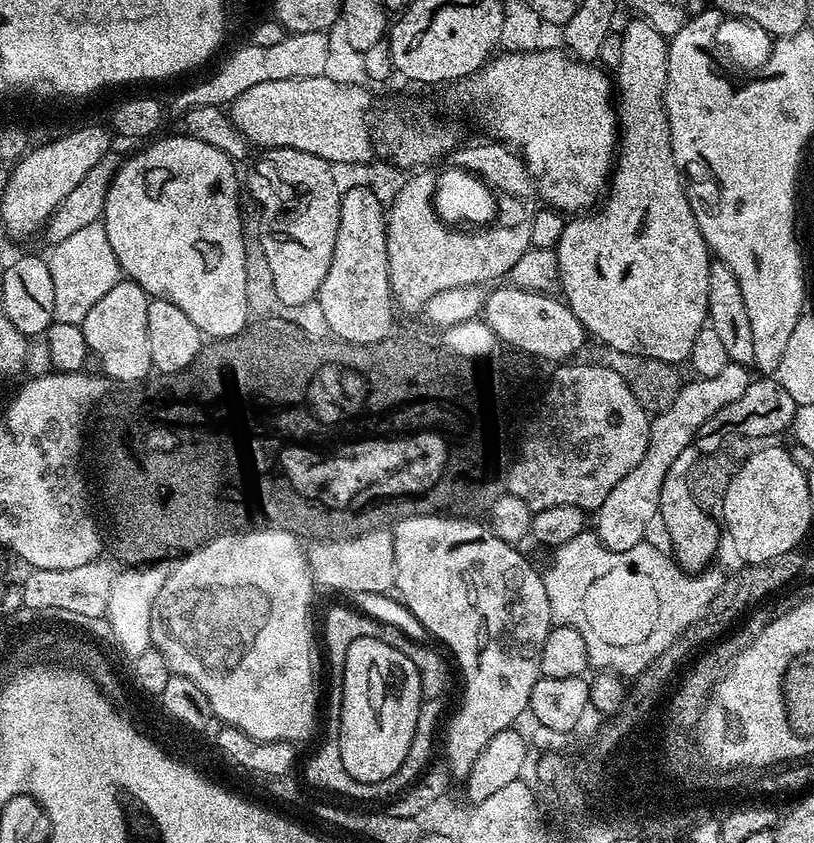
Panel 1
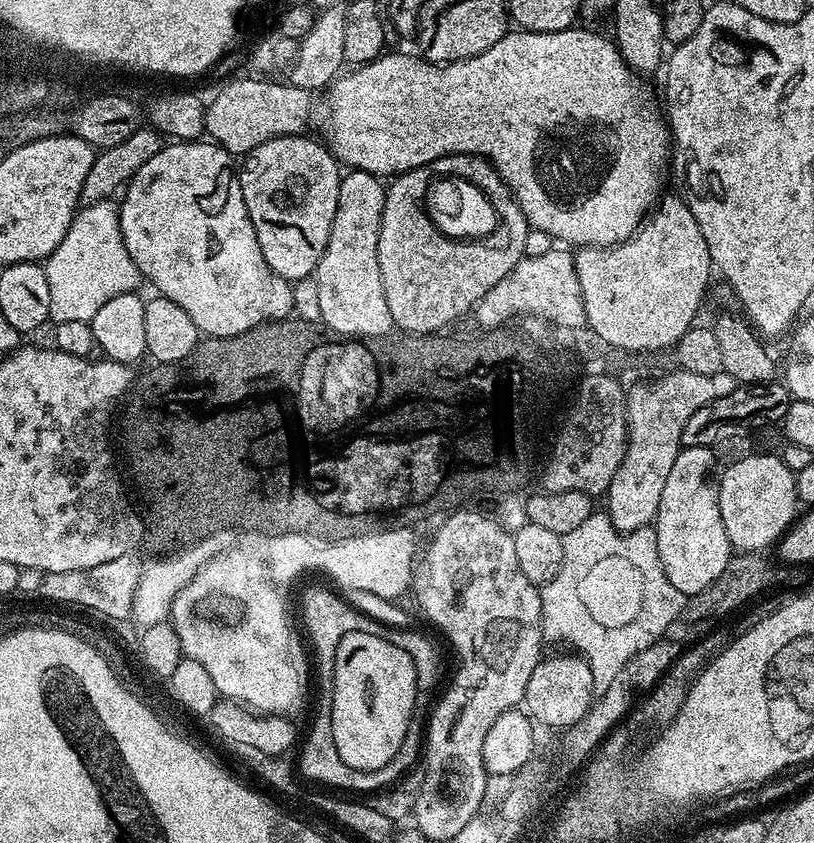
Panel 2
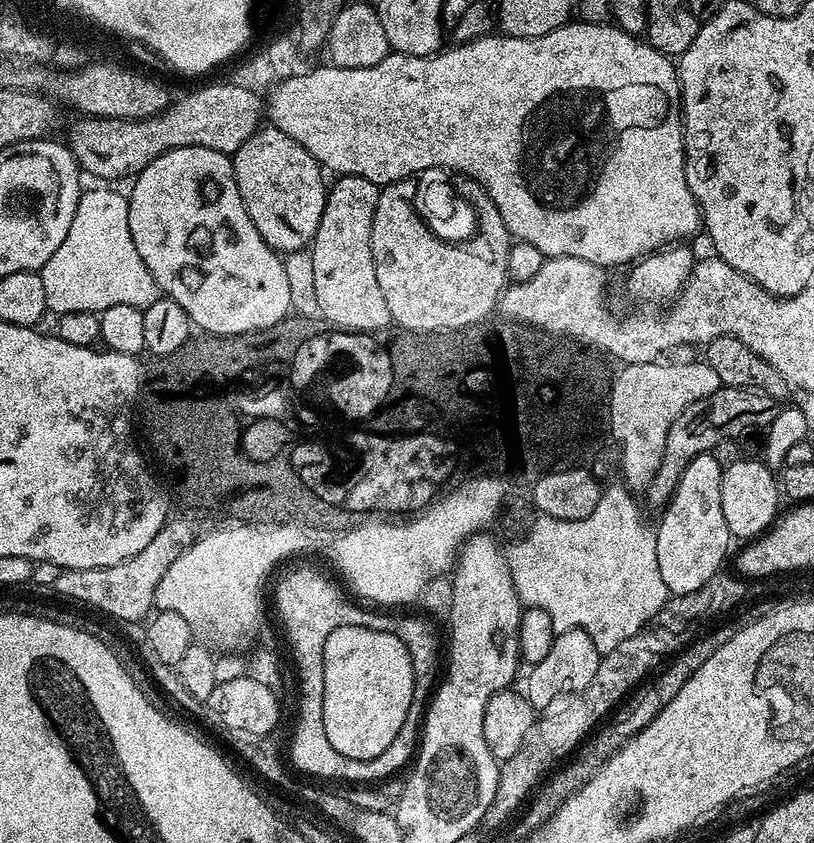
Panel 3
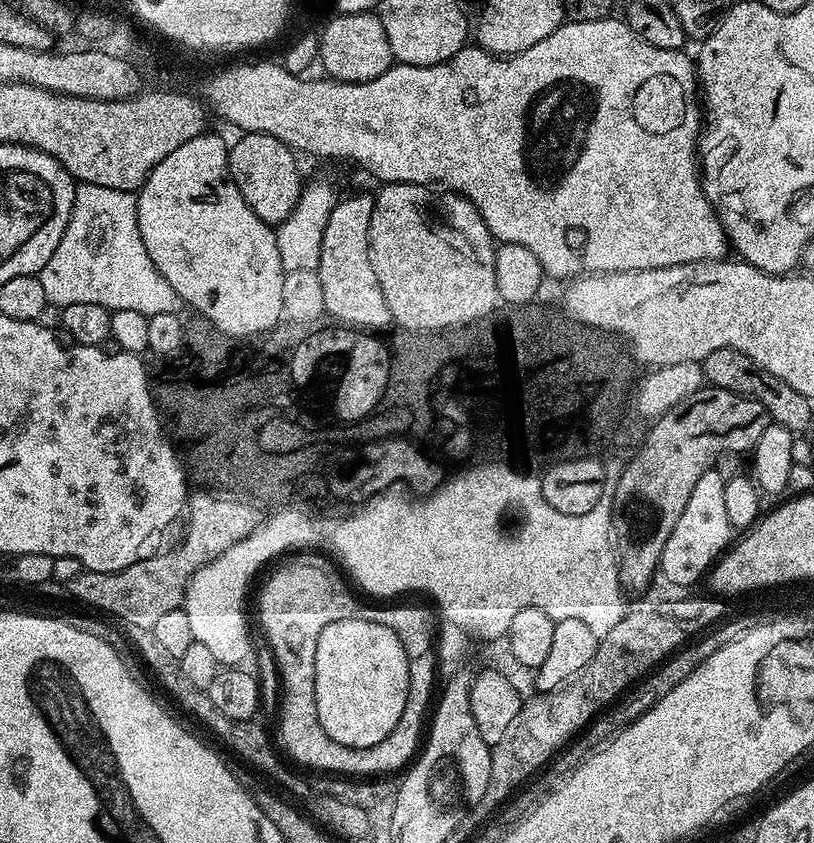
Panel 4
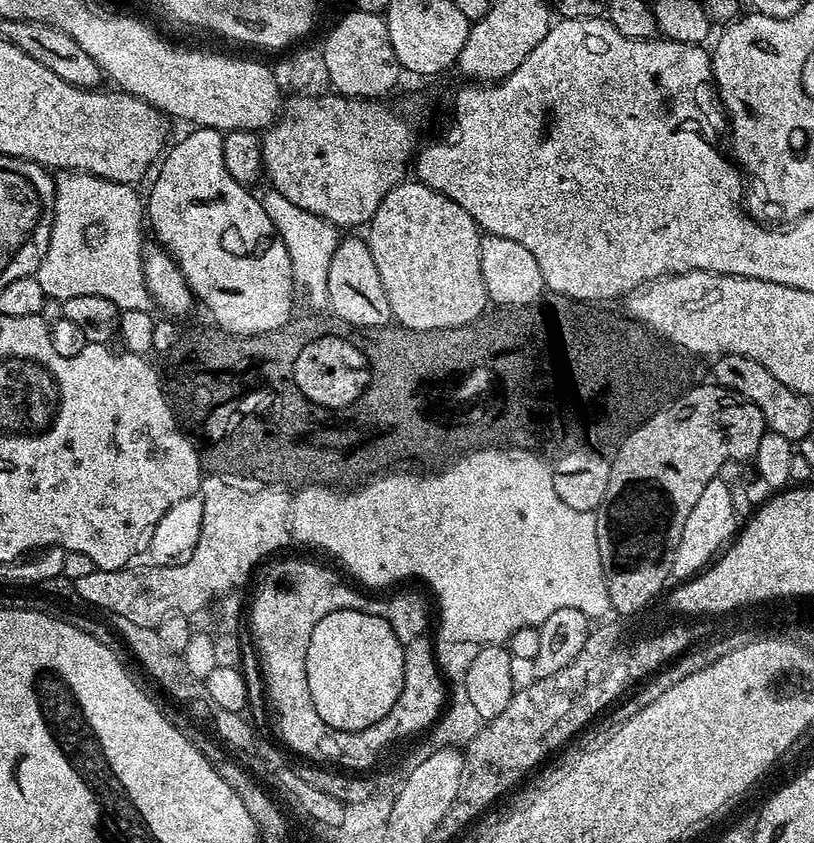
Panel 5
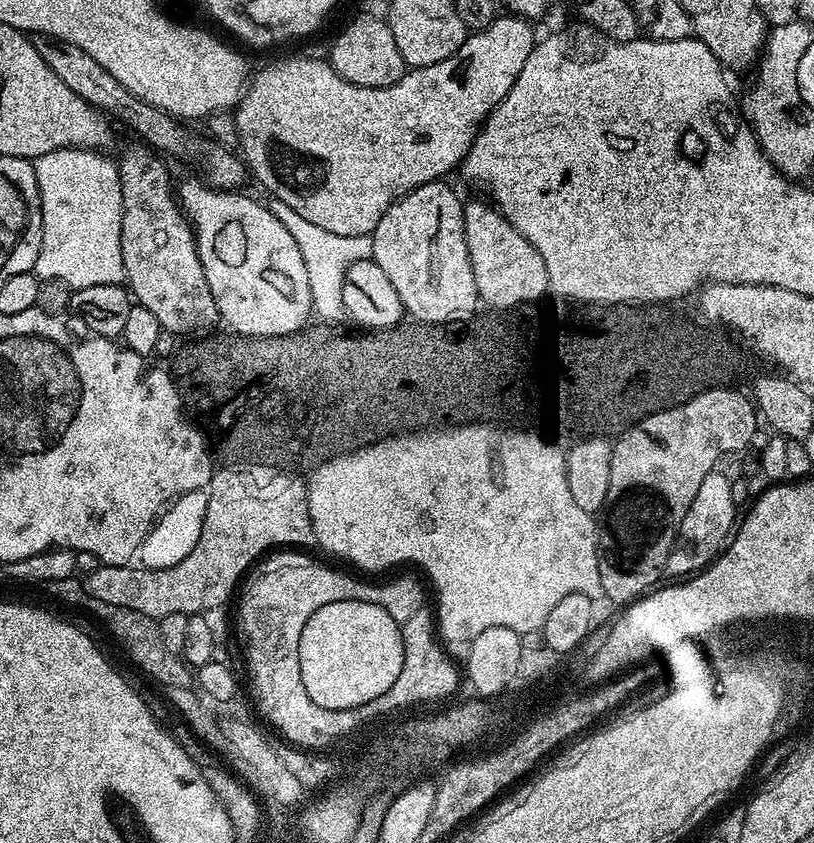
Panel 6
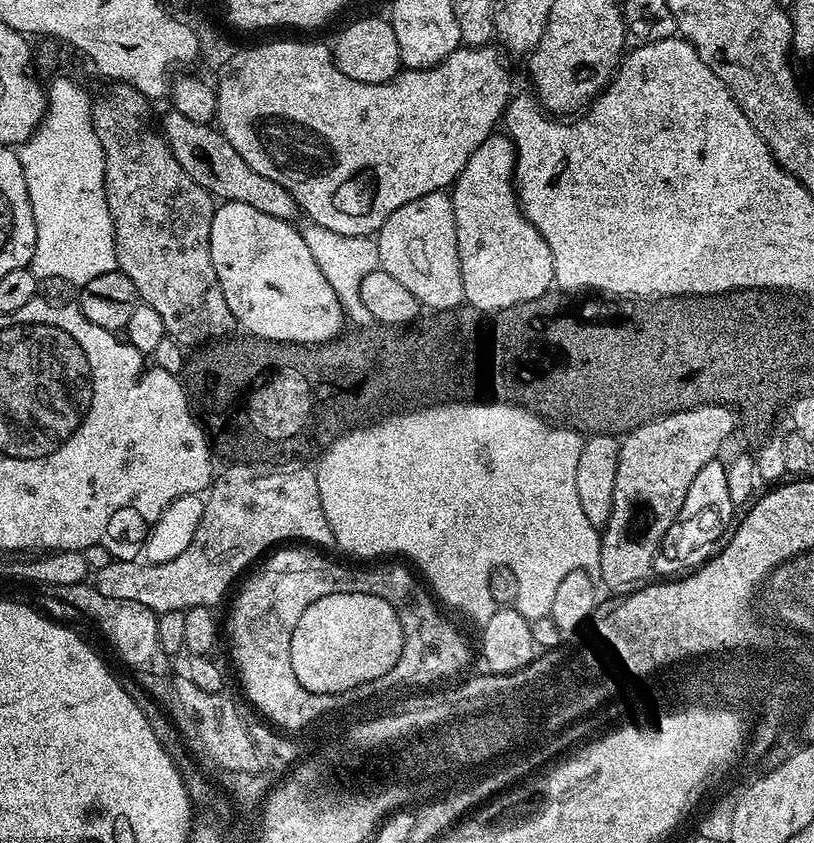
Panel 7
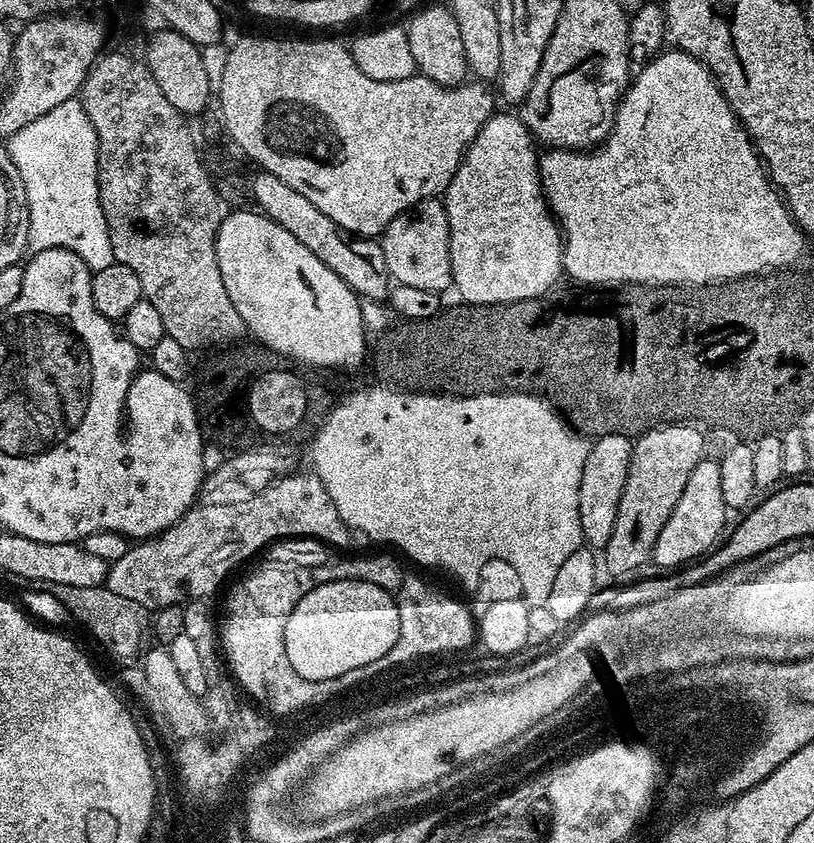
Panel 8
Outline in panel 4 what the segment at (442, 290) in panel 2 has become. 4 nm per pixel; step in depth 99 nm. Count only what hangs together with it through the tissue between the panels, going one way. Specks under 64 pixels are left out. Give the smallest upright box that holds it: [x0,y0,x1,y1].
[368,183,498,330]

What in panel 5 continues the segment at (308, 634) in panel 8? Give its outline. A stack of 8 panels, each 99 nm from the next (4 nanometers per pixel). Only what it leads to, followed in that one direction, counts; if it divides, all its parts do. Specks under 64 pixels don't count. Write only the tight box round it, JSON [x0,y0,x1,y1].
[306,610,404,731]

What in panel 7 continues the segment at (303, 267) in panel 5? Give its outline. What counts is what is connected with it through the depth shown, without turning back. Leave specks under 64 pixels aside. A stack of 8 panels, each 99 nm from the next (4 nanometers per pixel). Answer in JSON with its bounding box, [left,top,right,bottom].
[300,222,380,323]

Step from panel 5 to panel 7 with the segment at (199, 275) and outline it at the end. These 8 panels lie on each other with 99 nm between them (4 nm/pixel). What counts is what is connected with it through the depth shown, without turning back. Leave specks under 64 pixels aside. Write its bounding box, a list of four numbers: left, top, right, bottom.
[210,200,344,345]

